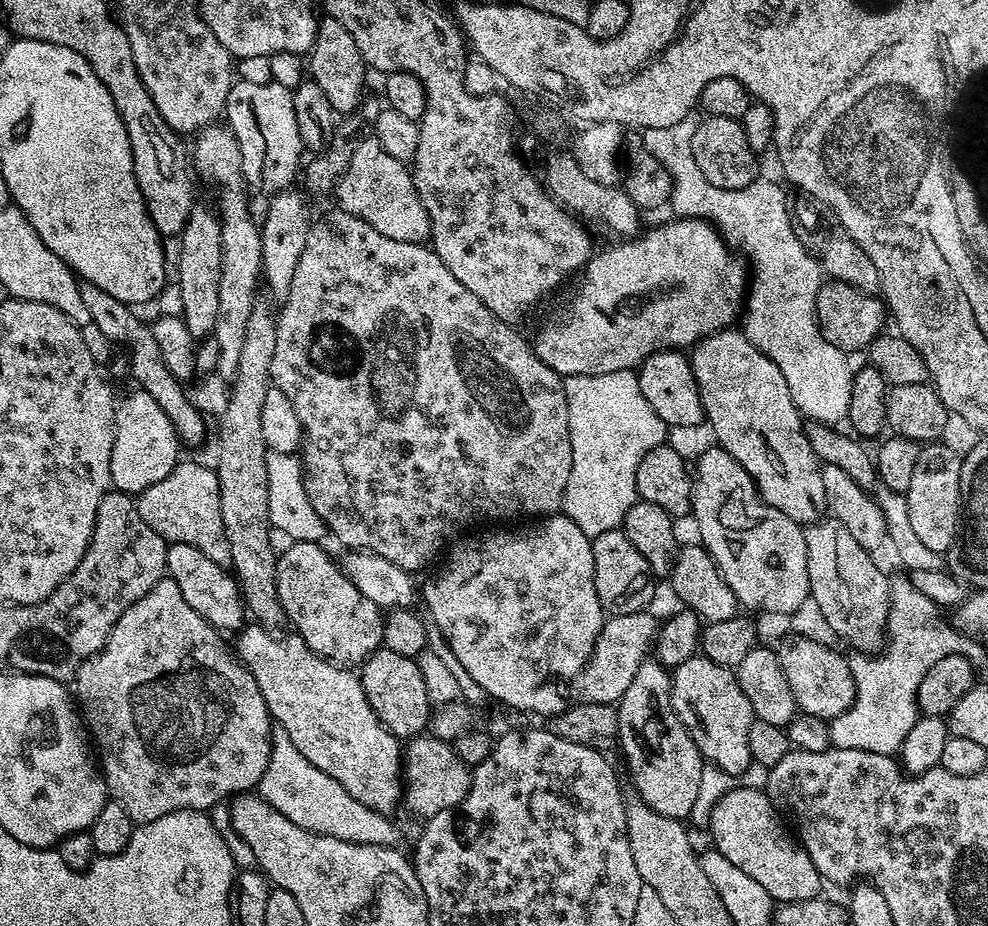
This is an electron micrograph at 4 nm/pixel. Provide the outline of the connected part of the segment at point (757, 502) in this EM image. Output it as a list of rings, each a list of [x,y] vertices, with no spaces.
[[[711,446],[700,456],[696,468],[694,464],[694,483],[692,486],[691,519],[696,519],[696,528],[700,531],[699,543],[714,558],[726,586],[734,590],[734,598],[741,609],[752,612],[773,612],[784,616],[787,612],[796,612],[810,600],[808,590],[808,559],[806,558],[806,538],[804,528],[796,524],[782,510],[770,506],[760,499],[752,476],[742,470],[730,454],[719,446]]]

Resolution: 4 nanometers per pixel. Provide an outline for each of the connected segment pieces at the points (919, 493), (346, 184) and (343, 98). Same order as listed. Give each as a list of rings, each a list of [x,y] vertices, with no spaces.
[[[944,442],[925,445],[914,466],[910,486],[905,492],[913,531],[925,547],[941,555],[947,553],[955,543],[960,528],[961,462],[961,455],[944,445]]]
[[[375,138],[363,140],[358,150],[354,150],[346,174],[335,186],[335,196],[343,211],[370,222],[378,234],[386,234],[386,238],[394,238],[394,242],[424,244],[432,235],[430,214],[426,214],[426,206],[422,206],[422,198],[418,198],[409,165],[394,158],[394,154],[386,154]]]
[[[325,15],[316,25],[316,41],[306,56],[306,72],[311,80],[322,86],[330,106],[338,114],[355,112],[360,101],[365,99],[366,65],[358,50],[358,42],[354,42],[354,34],[350,34],[350,30],[332,16]]]

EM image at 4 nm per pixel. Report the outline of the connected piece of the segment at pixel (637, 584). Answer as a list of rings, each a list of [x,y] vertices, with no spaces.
[[[615,528],[606,534],[598,534],[592,540],[594,554],[594,586],[605,613],[621,616],[645,611],[649,607],[652,595],[656,592],[657,581],[654,579],[650,566],[634,545],[630,538],[620,529]]]

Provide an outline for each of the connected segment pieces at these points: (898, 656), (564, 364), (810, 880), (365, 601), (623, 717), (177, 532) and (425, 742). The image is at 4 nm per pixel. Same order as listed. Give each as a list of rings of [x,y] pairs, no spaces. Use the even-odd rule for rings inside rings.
[[[908,574],[904,576],[892,576],[888,589],[892,595],[892,605],[888,611],[887,635],[890,639],[885,643],[883,649],[875,654],[852,654],[848,656],[848,665],[854,674],[854,686],[856,687],[856,697],[846,710],[838,718],[830,721],[828,733],[832,739],[833,748],[845,748],[846,750],[870,750],[874,754],[886,754],[891,756],[899,753],[900,747],[904,745],[906,734],[910,734],[910,726],[918,718],[916,707],[916,691],[918,682],[926,678],[926,670],[938,662],[947,652],[967,653],[970,644],[969,637],[957,630],[951,623],[943,620],[941,609],[936,604],[918,590],[918,586],[912,584],[912,577]]]
[[[672,218],[669,224],[660,224],[657,228],[650,229],[649,232],[644,230],[631,238],[621,239],[613,248],[608,248],[605,252],[597,251],[592,259],[567,281],[566,286],[561,287],[555,293],[551,301],[553,304],[549,306],[548,313],[545,314],[544,321],[540,324],[540,333],[537,334],[536,340],[534,339],[538,358],[546,366],[550,366],[550,370],[554,370],[563,377],[578,374],[614,374],[614,370],[635,369],[644,363],[647,356],[655,352],[684,350],[689,346],[694,346],[705,336],[712,336],[715,332],[731,328],[737,323],[746,304],[746,276],[744,280],[743,262],[745,264],[745,261],[729,247],[715,224],[709,224],[707,220],[699,218]]]
[[[756,788],[730,789],[712,808],[712,840],[716,843],[713,844],[715,851],[726,854],[726,858],[730,858],[730,862],[734,862],[734,866],[738,866],[742,874],[754,878],[754,882],[758,882],[758,886],[762,886],[762,890],[766,890],[766,894],[770,894],[773,901],[793,904],[803,900],[815,900],[821,895],[822,881],[810,854],[790,831],[781,813],[772,805],[767,791],[760,789],[759,792]]]
[[[305,540],[292,542],[287,545],[285,552],[279,553],[276,562],[276,585],[278,586],[278,598],[284,607],[284,615],[294,627],[295,635],[304,639],[304,644],[317,656],[341,666],[360,666],[364,661],[383,645],[383,628],[385,617],[382,610],[350,578],[344,573],[343,567],[336,564],[320,549],[319,543],[311,544]]]
[[[645,659],[642,666],[638,666],[638,674],[634,674],[634,682],[630,682],[630,686],[626,686],[626,694],[622,694],[622,698],[615,705],[618,714],[618,726],[620,734],[618,737],[618,748],[624,751],[624,760],[628,763],[628,772],[632,775],[632,784],[636,787],[635,795],[643,800],[646,806],[650,806],[654,810],[658,810],[658,814],[666,814],[666,818],[674,818],[675,820],[687,821],[687,816],[696,808],[696,803],[700,800],[700,783],[704,780],[704,768],[706,769],[706,761],[700,755],[698,746],[694,746],[694,738],[690,738],[690,734],[686,730],[686,726],[682,726],[682,722],[678,718],[678,714],[672,705],[672,678],[669,669],[655,659]]]
[[[187,460],[177,464],[174,470],[170,470],[170,474],[166,474],[166,478],[162,478],[162,482],[154,482],[154,486],[139,493],[135,497],[136,509],[138,514],[142,514],[142,522],[146,522],[146,526],[155,530],[162,539],[173,544],[189,544],[202,550],[202,554],[206,554],[206,558],[227,565],[230,561],[230,546],[226,542],[226,530],[222,526],[218,478],[209,465],[207,468],[204,464],[195,464],[194,461]]]
[[[421,734],[411,737],[403,749],[402,779],[406,785],[406,804],[412,807],[414,815],[427,818],[459,806],[472,788],[472,768],[458,758],[455,747],[449,741]]]

